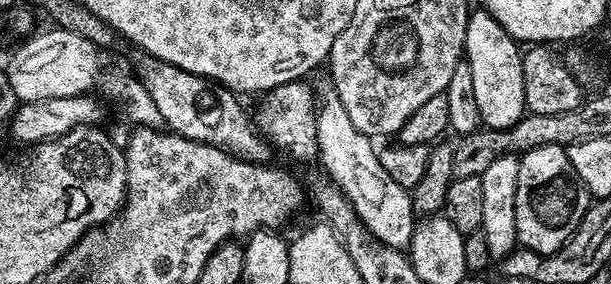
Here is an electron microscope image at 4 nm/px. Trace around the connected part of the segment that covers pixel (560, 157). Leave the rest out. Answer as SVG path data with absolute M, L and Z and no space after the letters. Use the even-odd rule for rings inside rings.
M559 144L539 145L524 152L519 159L519 181L515 193L515 229L517 242L540 255L554 255L575 233L585 210L591 206L590 196L569 160L569 152Z

